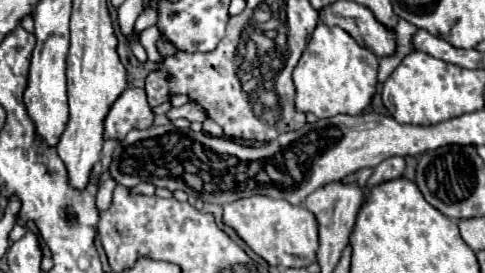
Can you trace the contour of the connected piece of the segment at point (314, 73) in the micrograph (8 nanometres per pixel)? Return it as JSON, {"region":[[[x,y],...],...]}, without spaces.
{"region":[[[318,24],[292,74],[296,84],[296,108],[304,114],[312,112],[318,118],[336,114],[362,114],[362,110],[368,108],[376,96],[378,62],[380,60],[374,56],[374,52],[362,48],[342,28]]]}

